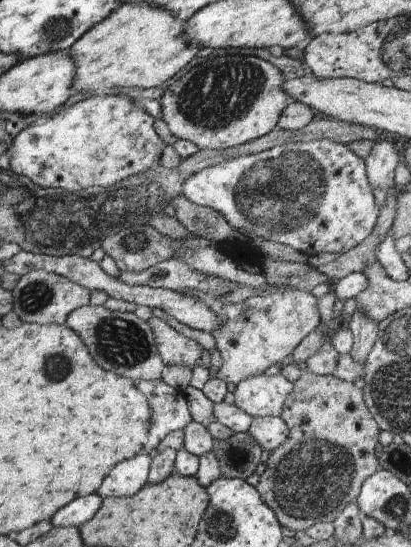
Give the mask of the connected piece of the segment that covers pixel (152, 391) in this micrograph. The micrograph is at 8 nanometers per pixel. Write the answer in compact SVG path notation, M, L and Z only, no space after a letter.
M160 379L139 380L133 385L146 397L146 403L150 409L150 425L142 452L151 454L164 435L183 430L188 423L191 423L191 416L181 390L168 387Z

